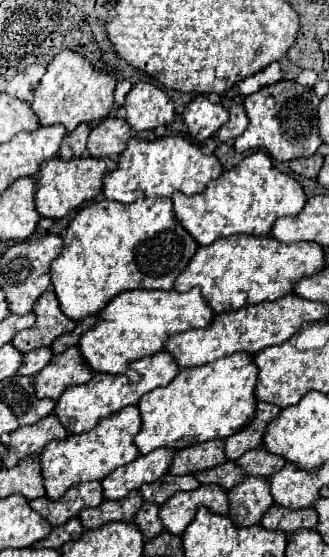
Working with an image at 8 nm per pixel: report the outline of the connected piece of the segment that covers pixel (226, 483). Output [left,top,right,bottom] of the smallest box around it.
[193,461,245,489]

